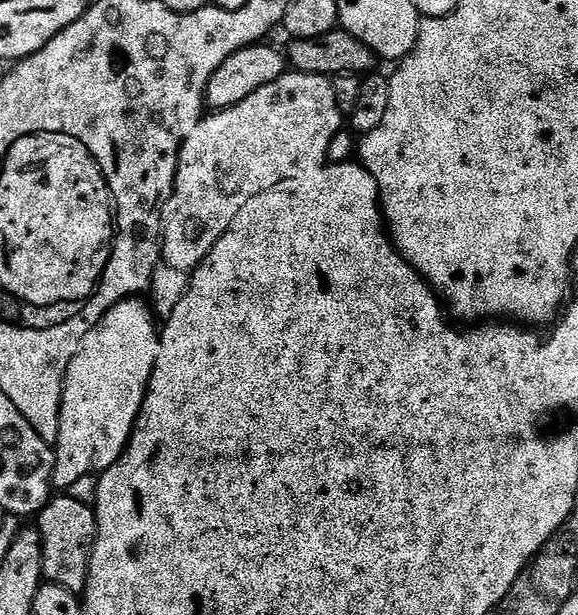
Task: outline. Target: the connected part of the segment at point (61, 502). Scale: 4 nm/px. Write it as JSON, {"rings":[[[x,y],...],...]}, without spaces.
{"rings":[[[69,494],[56,495],[38,512],[37,527],[43,547],[44,581],[76,594],[82,593],[87,586],[87,567],[91,561],[91,548],[95,545],[94,507],[85,502],[77,502],[77,498]]]}

